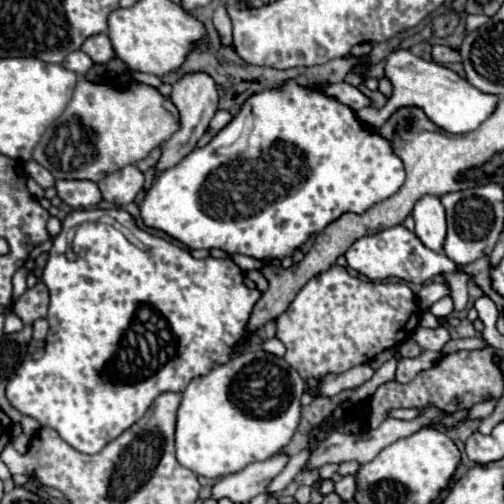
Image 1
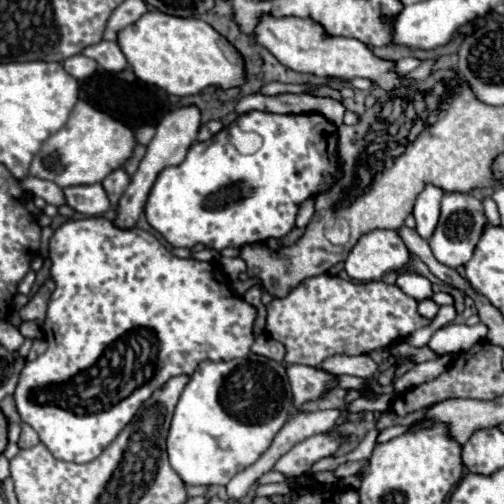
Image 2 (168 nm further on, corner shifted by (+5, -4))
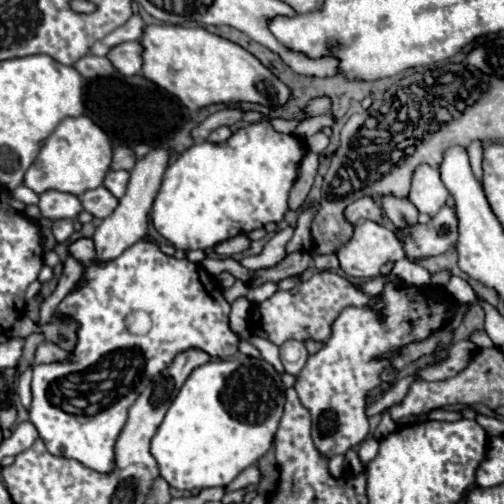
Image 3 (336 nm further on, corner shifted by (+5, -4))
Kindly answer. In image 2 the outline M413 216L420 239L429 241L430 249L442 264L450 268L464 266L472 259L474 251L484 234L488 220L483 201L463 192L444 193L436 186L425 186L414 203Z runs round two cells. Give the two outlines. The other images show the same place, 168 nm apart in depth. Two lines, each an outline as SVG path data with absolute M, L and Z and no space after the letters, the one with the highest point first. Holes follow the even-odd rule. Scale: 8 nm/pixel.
M425 186L414 203L413 216L420 239L430 241L439 221L443 190L436 186Z
M463 192L444 193L441 199L439 221L429 241L430 249L436 260L454 269L464 266L472 259L487 223L483 201L475 195Z

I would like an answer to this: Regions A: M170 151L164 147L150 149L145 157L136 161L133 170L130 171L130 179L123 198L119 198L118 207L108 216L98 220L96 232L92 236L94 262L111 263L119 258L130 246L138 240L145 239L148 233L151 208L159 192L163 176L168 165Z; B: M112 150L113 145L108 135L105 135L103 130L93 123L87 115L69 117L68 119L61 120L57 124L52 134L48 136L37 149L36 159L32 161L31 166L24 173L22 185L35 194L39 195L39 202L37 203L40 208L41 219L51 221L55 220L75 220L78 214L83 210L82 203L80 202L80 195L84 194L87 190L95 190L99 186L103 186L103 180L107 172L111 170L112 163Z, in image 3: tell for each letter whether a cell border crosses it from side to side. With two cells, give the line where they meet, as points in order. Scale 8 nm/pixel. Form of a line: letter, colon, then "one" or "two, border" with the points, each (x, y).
A: one
B: two, border (39, 195), (48, 190), (56, 190), (71, 193), (78, 197)

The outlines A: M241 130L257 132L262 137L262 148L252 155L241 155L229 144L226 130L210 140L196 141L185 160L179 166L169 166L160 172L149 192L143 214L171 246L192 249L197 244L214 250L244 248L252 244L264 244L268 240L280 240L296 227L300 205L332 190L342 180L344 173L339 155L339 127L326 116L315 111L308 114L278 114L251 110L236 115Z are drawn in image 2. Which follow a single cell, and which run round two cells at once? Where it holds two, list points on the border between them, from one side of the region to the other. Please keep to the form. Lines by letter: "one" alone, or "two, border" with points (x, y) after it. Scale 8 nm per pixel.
A: one

